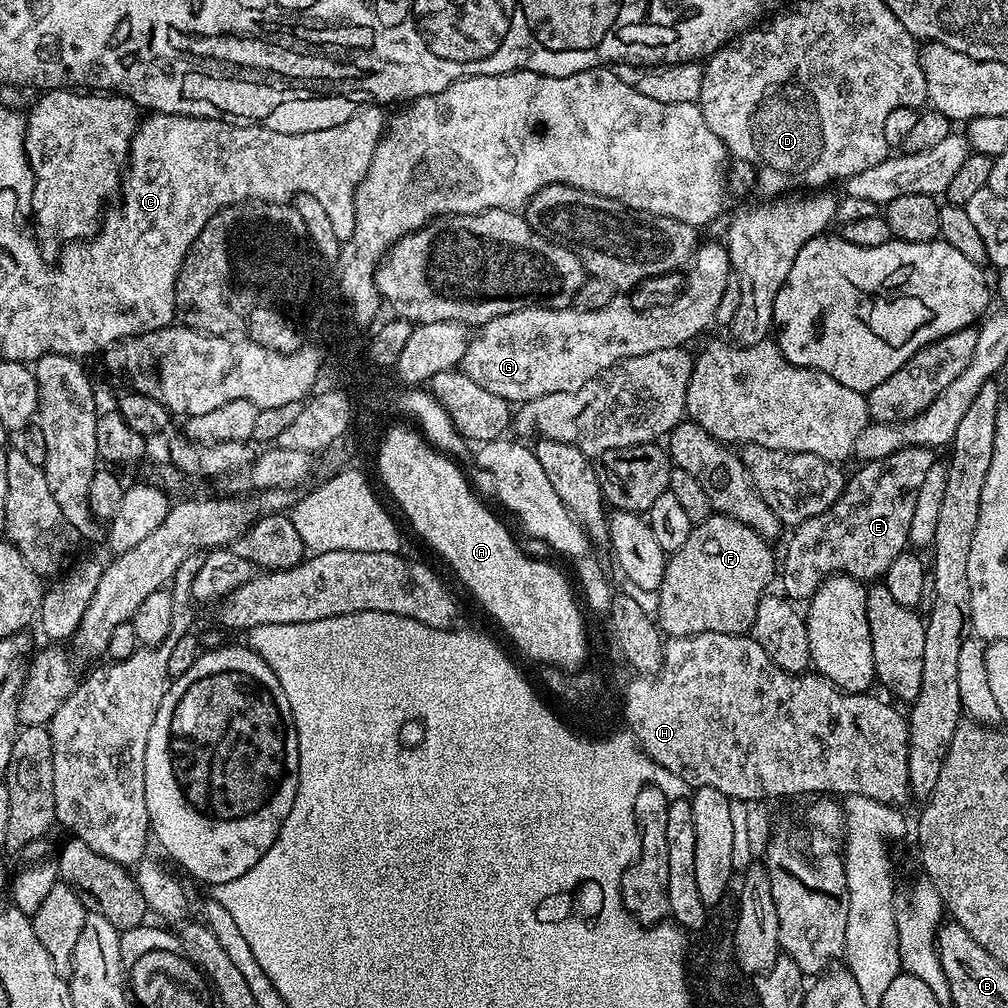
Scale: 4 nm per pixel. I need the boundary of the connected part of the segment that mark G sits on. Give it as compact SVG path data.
M712 242L716 244L701 243L697 247L695 256L690 261L690 267L687 269L688 281L684 284L684 293L676 296L672 300L672 305L656 304L653 308L644 308L639 312L630 301L627 295L617 294L610 302L606 302L606 306L601 308L577 308L569 306L566 308L527 308L526 310L514 310L510 314L502 314L498 318L494 318L490 322L479 325L475 329L474 335L469 339L466 354L460 360L459 367L470 378L474 378L474 382L478 382L478 386L486 386L486 390L490 390L490 394L498 394L502 399L509 402L523 402L525 400L533 400L534 398L542 398L546 394L558 394L559 392L573 392L582 386L586 386L588 380L594 380L597 376L601 376L605 370L617 364L619 360L626 358L634 358L642 354L650 354L654 350L670 350L671 348L682 348L691 345L691 340L695 336L700 336L708 327L713 327L716 311L718 310L718 302L722 302L722 294L726 290L726 282L730 278L732 272L732 263L728 260L728 250L723 243Z

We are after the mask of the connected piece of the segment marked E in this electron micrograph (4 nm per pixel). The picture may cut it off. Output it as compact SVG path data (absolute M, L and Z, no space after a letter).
M903 448L881 460L869 460L859 465L856 473L847 477L844 493L822 514L806 518L806 522L791 529L788 549L782 552L782 571L778 580L784 583L783 595L793 602L804 602L815 594L818 586L828 577L837 574L853 576L861 582L879 581L890 570L890 562L909 547L910 521L914 515L914 502L918 490L934 462L930 448Z

